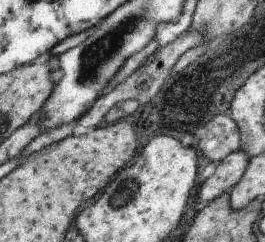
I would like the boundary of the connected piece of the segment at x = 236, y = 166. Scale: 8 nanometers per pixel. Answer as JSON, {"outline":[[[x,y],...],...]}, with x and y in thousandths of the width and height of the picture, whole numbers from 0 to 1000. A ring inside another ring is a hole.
{"outline":[[[894,620],[860,636],[830,674],[819,678],[808,711],[751,769],[751,826],[758,843],[789,843],[842,798],[864,802],[868,777],[909,736],[940,657],[932,640]]]}

